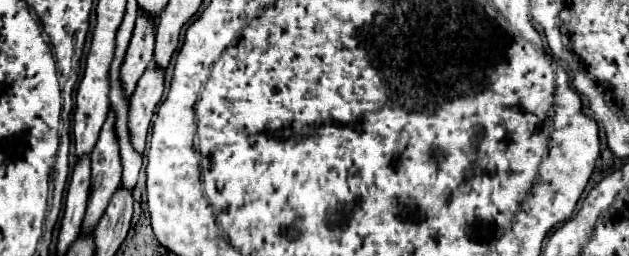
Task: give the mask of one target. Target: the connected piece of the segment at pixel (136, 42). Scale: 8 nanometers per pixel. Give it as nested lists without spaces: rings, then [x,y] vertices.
[[[142,16],[136,18],[136,28],[126,52],[126,60],[122,64],[122,84],[126,88],[126,94],[130,96],[134,92],[134,86],[138,78],[142,76],[144,68],[152,62],[154,58],[154,24],[150,20],[140,20]]]

